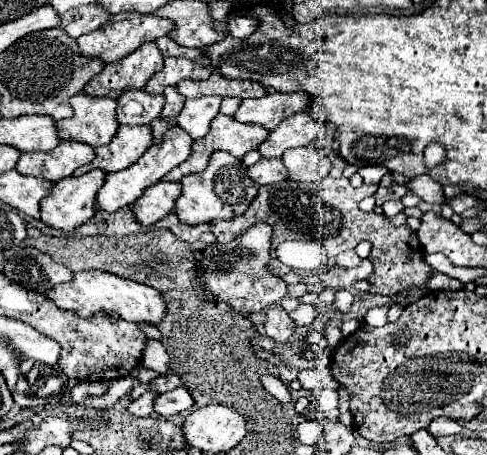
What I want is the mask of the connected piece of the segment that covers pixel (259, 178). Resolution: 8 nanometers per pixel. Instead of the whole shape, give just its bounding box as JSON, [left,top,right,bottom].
[247,157,287,185]

